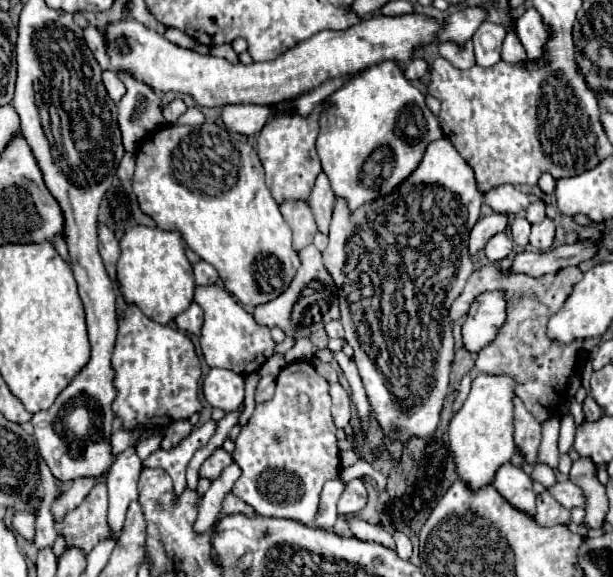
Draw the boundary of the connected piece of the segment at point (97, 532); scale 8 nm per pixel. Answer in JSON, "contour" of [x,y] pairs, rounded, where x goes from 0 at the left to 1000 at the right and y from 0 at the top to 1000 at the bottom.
{"contour":[[[158,835],[145,860],[116,884],[103,905],[90,908],[93,922],[106,925],[109,943],[132,946],[139,957],[152,953],[152,946],[178,929],[175,912],[175,842],[171,835]]]}

